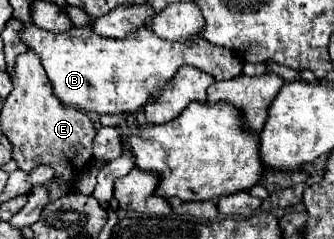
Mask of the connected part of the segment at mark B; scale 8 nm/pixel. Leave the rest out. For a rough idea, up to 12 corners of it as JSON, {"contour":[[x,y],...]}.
{"contour":[[91,26],[19,38],[55,96],[95,114],[133,114],[179,66],[241,74],[235,52],[125,40]]}

